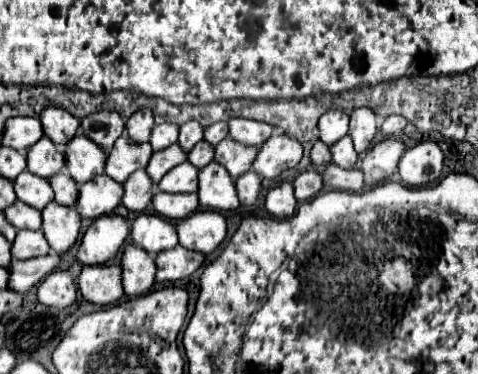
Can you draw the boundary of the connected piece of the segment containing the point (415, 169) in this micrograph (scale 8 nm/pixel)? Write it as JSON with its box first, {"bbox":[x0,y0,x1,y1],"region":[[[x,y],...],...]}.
{"bbox":[398,140,444,186],"region":[[[426,140],[404,152],[398,164],[398,172],[408,186],[428,186],[438,180],[442,172],[442,162],[444,154],[440,146]]]}

